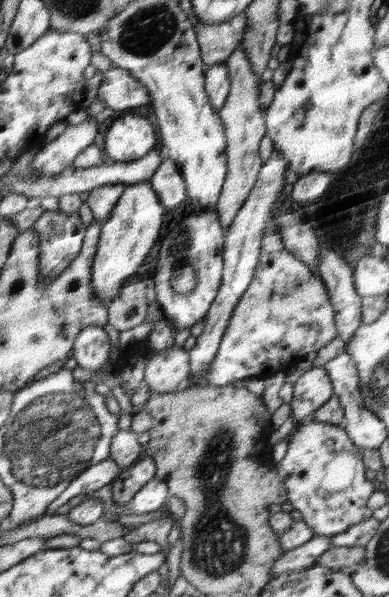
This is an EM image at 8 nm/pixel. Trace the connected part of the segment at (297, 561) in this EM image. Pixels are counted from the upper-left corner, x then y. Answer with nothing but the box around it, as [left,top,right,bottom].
[271,536,330,579]

